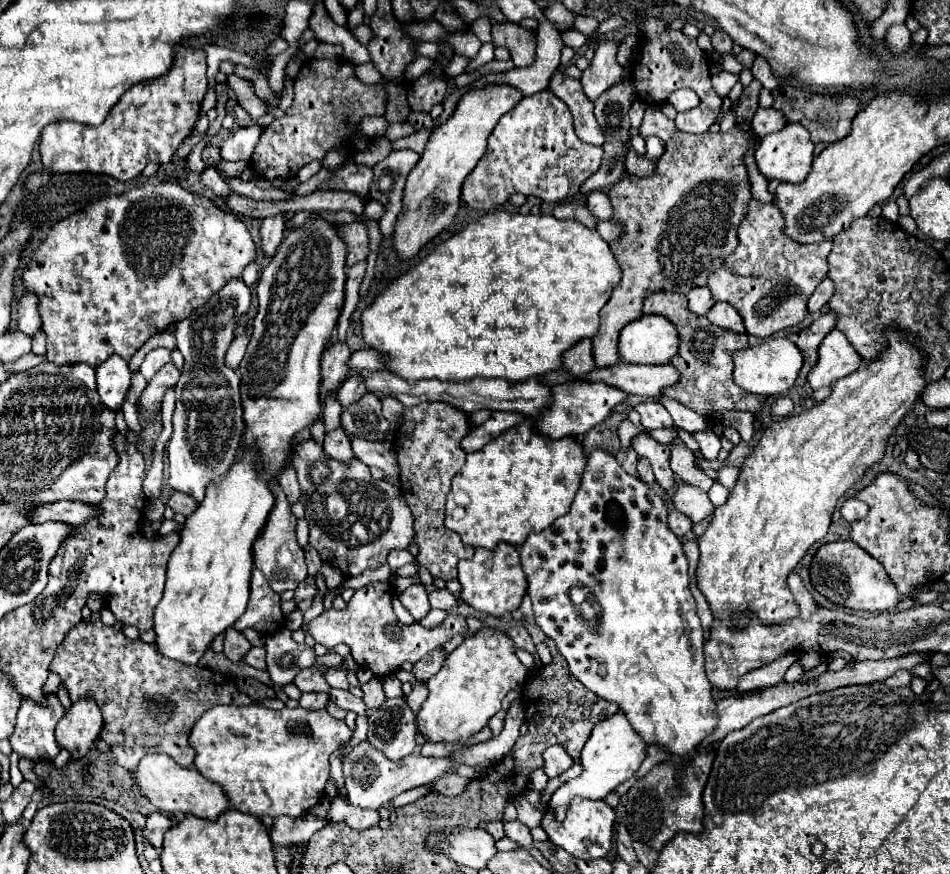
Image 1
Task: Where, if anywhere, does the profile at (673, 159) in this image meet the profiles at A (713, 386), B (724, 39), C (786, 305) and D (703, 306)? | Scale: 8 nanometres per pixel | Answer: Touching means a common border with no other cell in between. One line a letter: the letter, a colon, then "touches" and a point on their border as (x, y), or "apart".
A: touches (662, 291)
B: apart
C: touches (737, 241)
D: touches (695, 287)

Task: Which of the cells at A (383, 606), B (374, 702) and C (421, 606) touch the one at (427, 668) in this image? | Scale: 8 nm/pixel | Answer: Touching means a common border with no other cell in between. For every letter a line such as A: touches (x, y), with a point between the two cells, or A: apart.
A: touches (427, 653)
B: apart
C: apart

